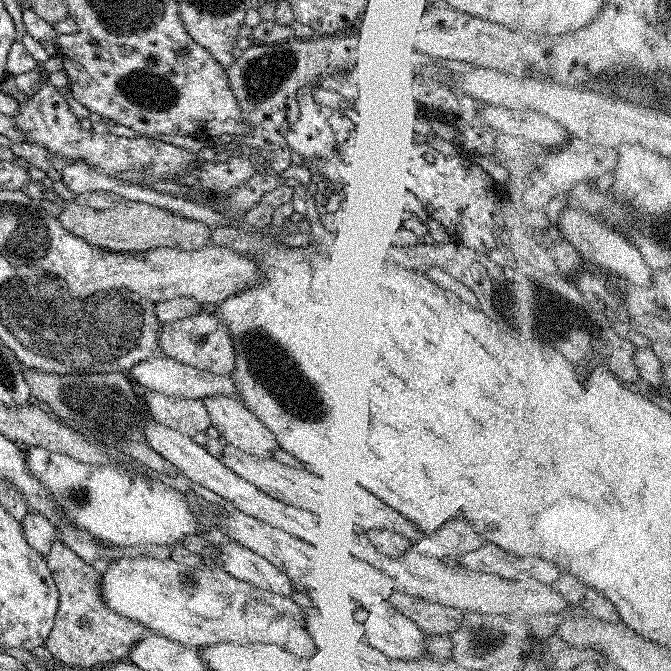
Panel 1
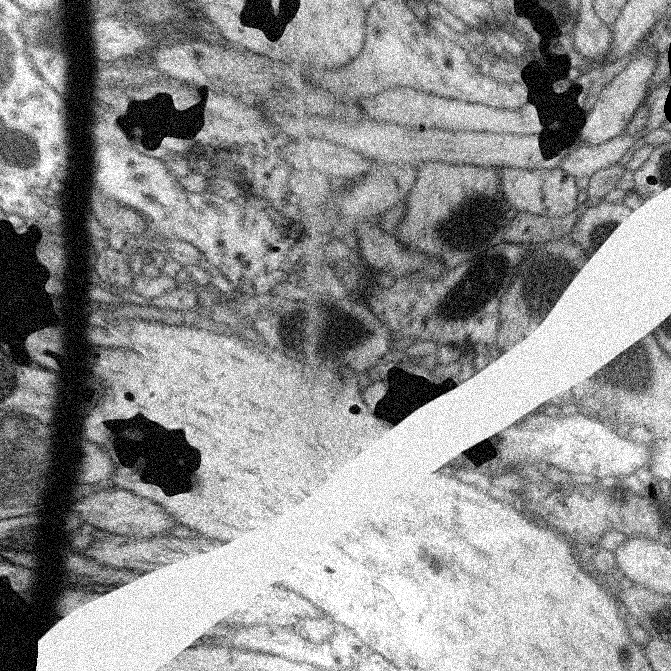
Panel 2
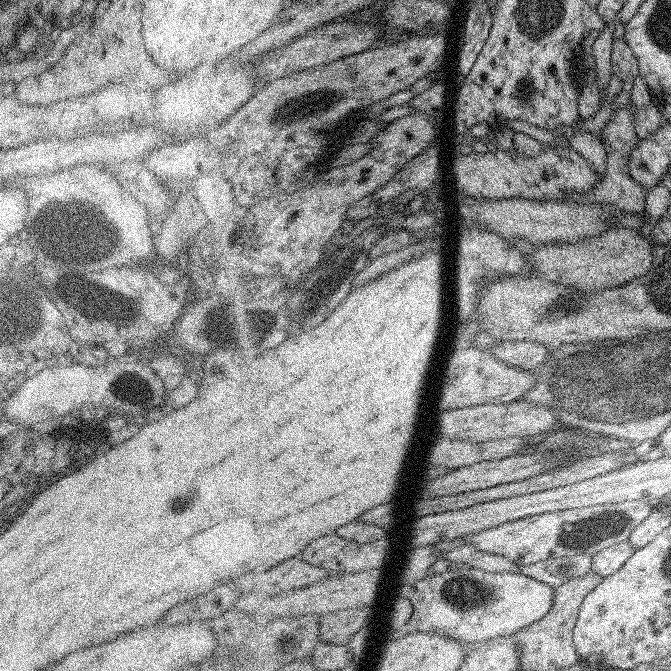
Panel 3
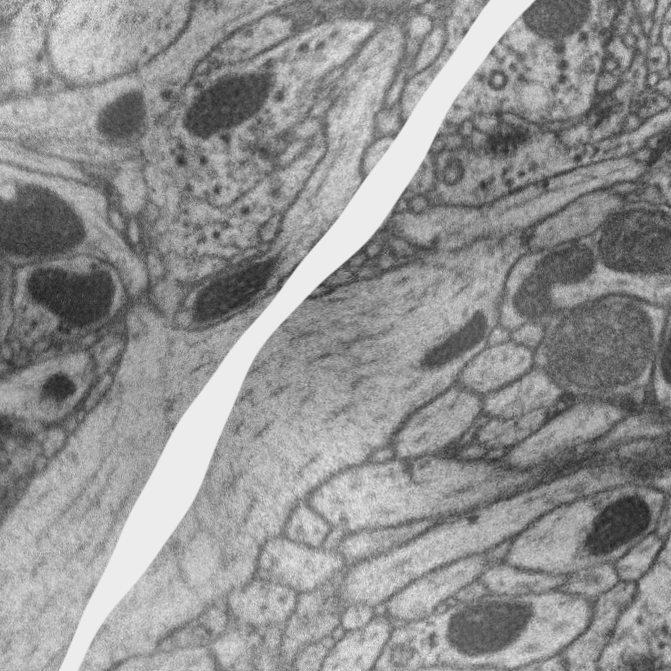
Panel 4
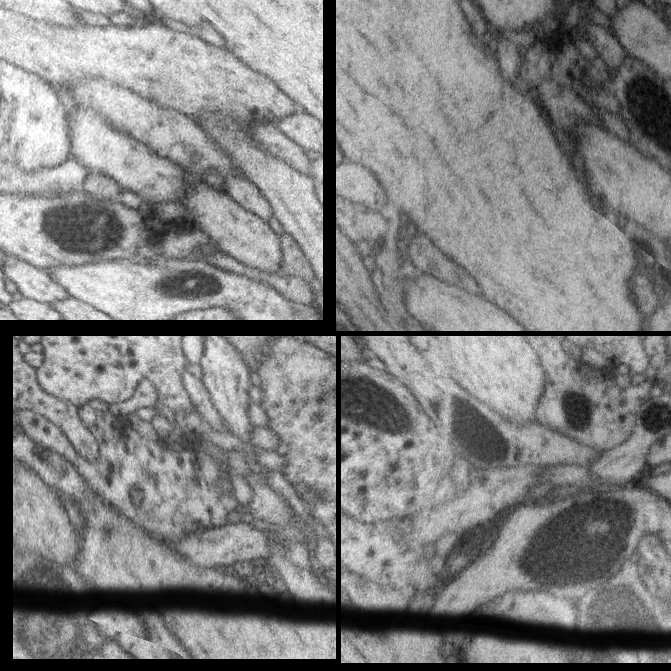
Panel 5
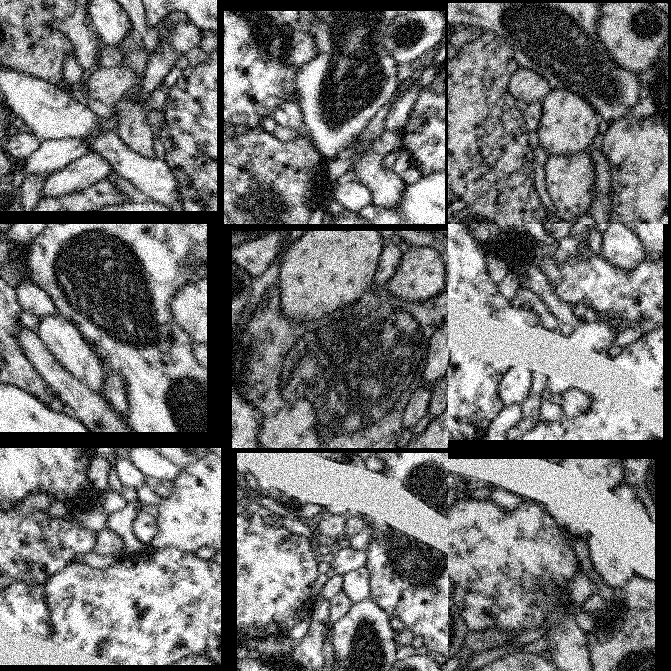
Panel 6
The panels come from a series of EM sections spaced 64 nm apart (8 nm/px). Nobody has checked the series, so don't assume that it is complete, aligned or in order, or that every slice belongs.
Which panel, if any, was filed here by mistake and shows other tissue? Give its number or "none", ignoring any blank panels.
6

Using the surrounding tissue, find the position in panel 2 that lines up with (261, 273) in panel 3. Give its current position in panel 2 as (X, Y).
(285, 274)

